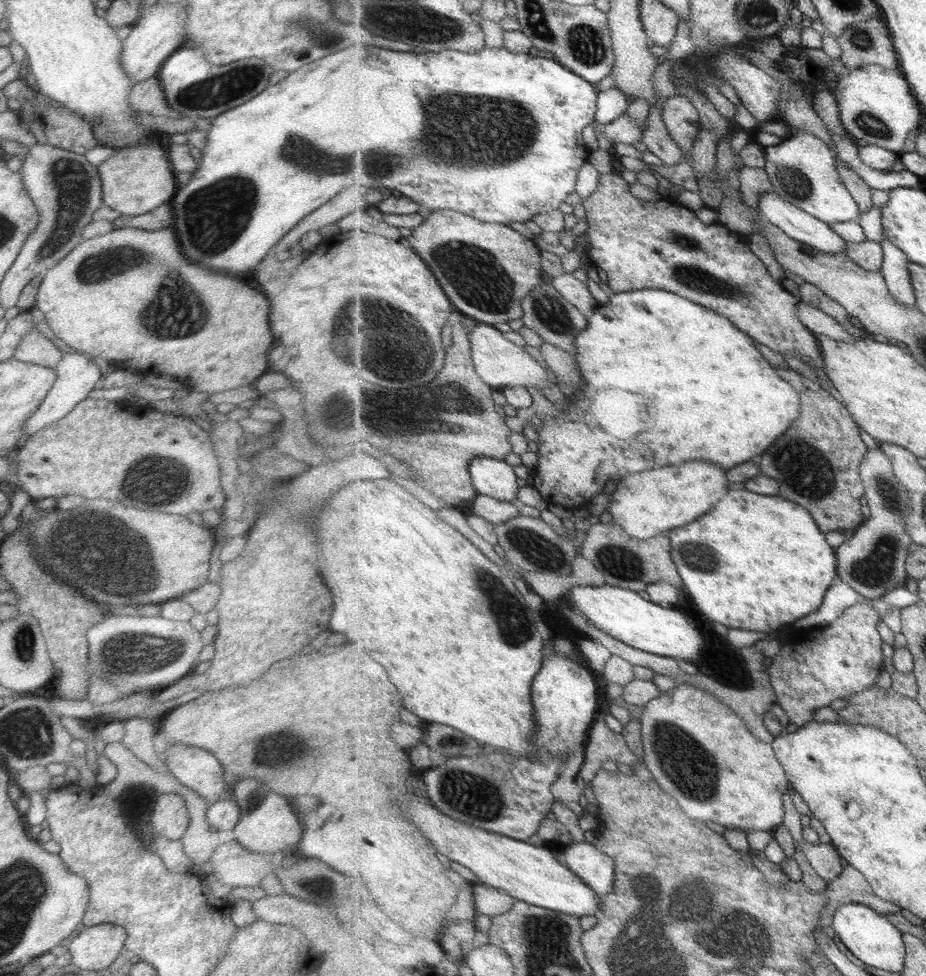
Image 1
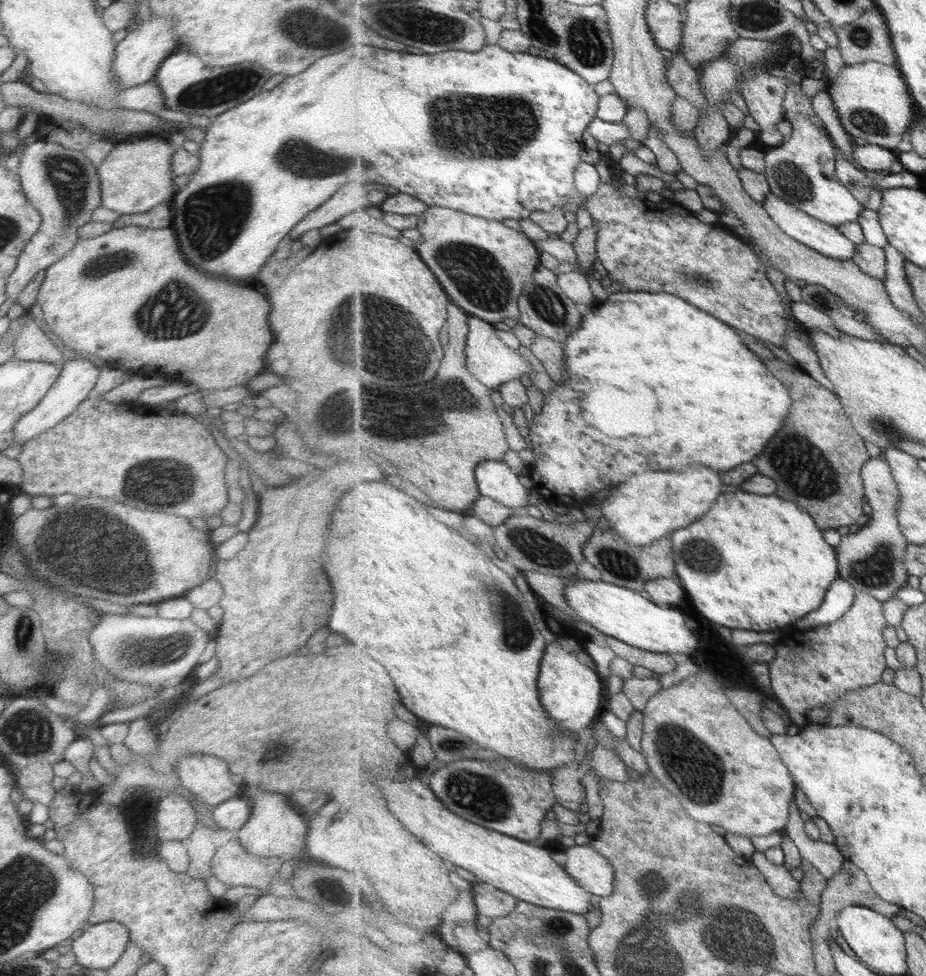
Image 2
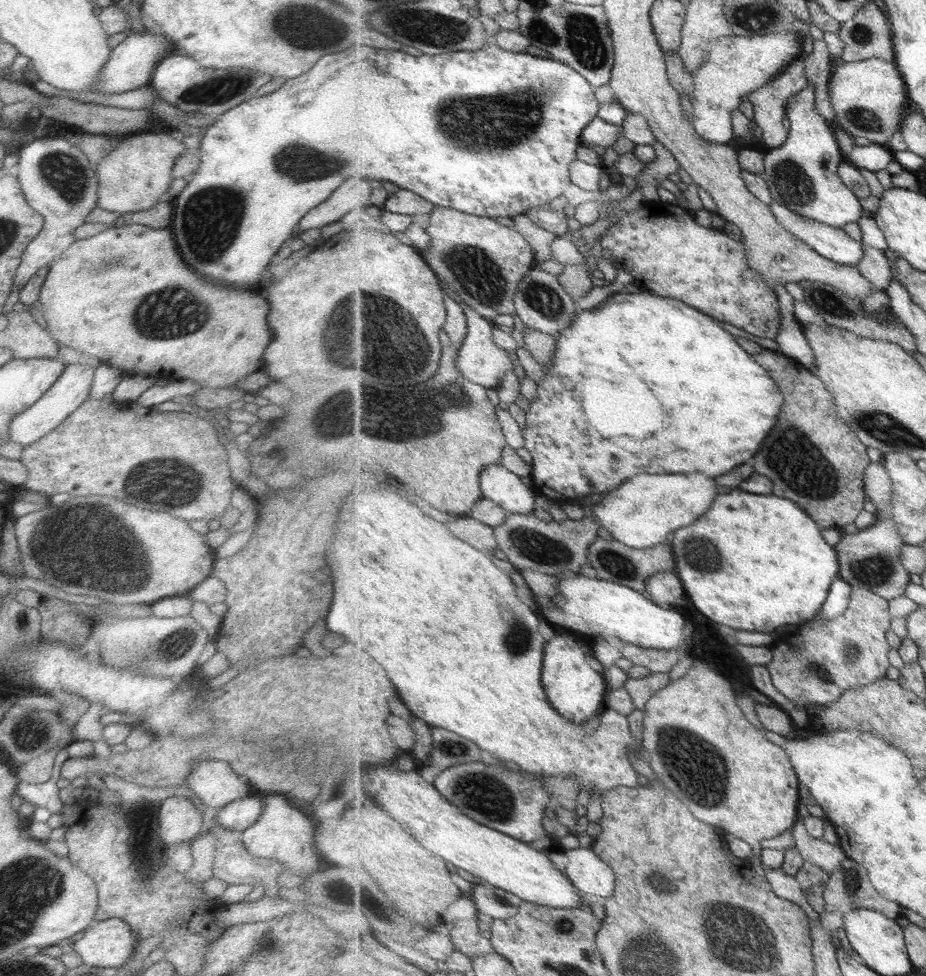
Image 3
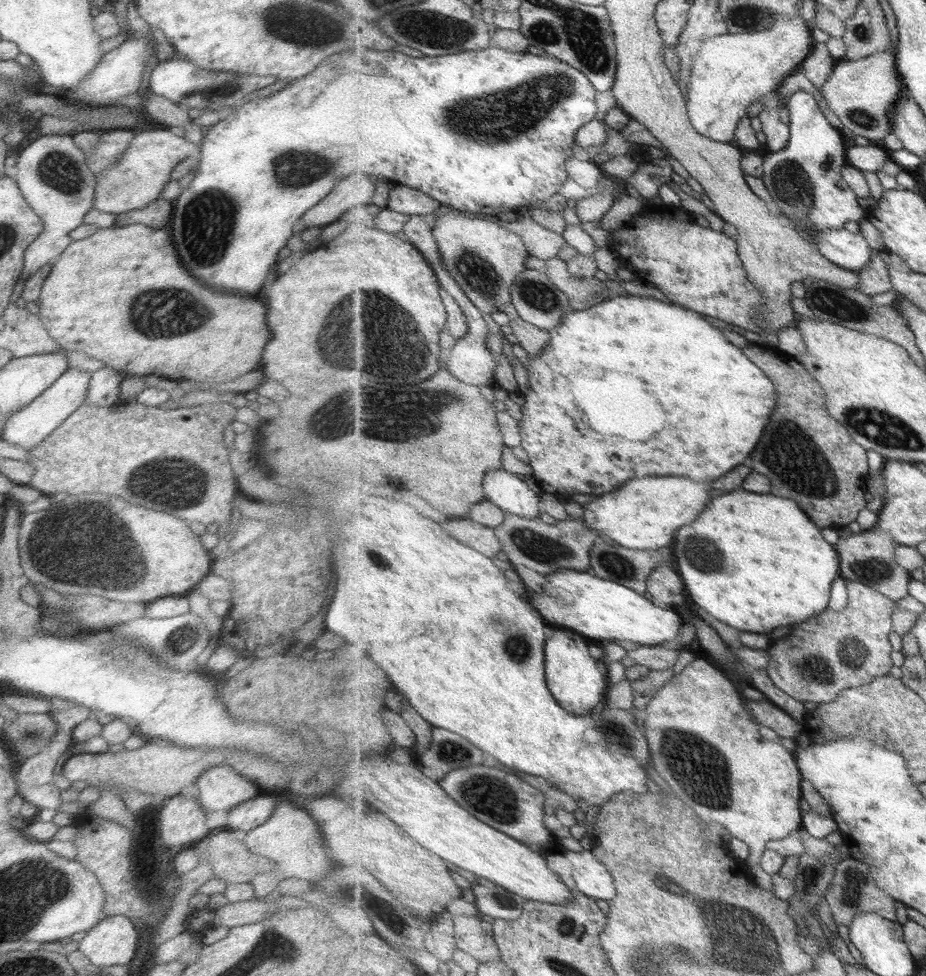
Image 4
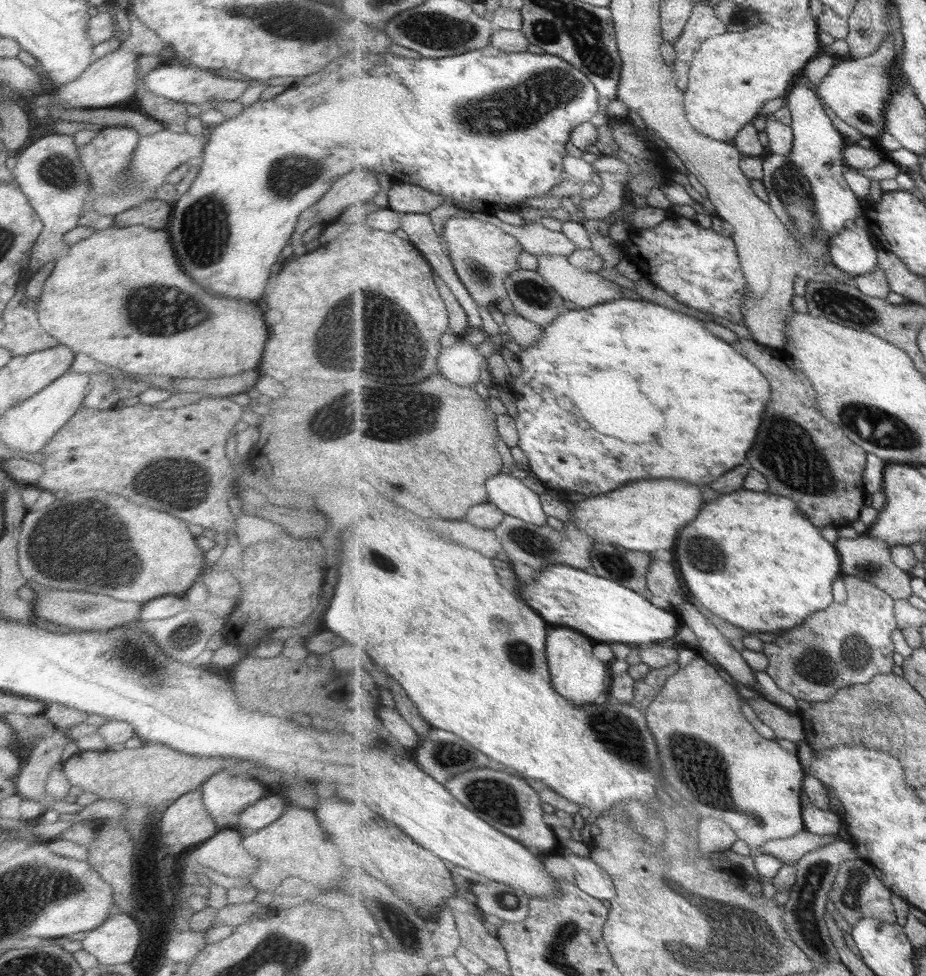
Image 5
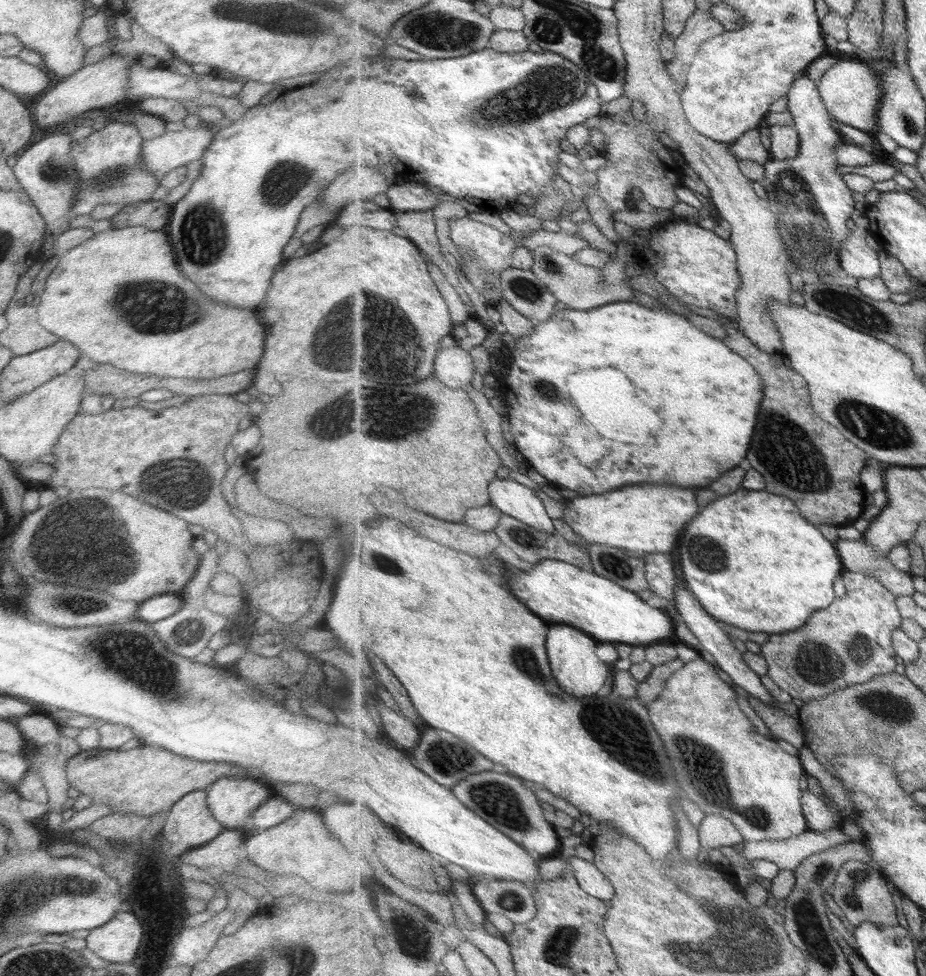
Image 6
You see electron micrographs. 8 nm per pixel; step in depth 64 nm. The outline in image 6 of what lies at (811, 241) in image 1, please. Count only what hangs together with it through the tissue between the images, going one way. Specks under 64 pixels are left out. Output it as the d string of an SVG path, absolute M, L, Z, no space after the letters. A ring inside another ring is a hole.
M855 209L850 218L852 234L841 248L841 267L847 275L859 278L875 278L882 273L880 254L871 246L869 220L865 213Z

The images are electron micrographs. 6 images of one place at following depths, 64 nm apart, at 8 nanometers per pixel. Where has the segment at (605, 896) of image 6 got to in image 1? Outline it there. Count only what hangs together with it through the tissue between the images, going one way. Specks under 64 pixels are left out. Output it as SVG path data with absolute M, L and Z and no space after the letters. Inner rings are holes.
M585 842L570 844L563 855L567 860L565 865L584 879L599 896L613 894L616 885L616 863L613 858Z

